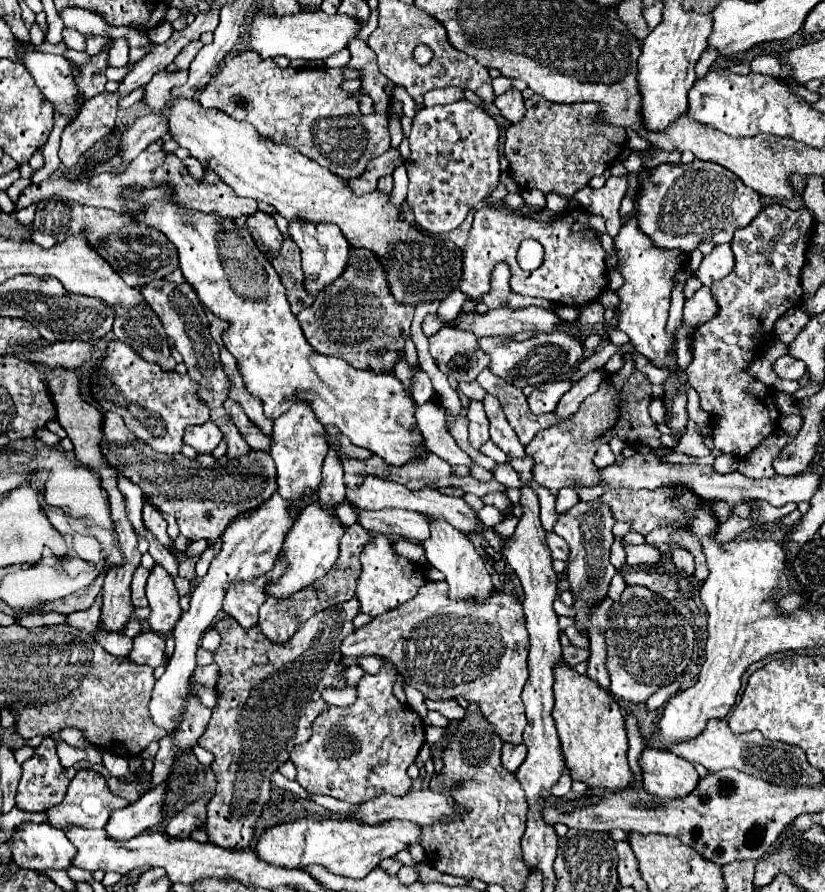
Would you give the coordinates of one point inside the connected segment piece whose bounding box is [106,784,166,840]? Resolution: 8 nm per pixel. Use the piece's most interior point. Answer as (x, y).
(147, 812)

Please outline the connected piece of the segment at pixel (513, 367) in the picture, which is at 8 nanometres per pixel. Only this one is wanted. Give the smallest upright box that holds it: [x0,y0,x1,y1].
[478,332,582,388]

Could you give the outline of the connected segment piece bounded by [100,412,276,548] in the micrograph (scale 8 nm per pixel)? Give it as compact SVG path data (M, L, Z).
M114 412L102 414L102 430L104 430L104 436L102 436L100 448L108 466L122 472L134 484L138 484L144 496L160 512L174 514L180 534L188 538L190 542L204 538L208 540L208 548L214 546L218 538L222 536L222 532L226 530L226 522L232 522L234 518L242 514L242 506L262 506L276 492L276 466L272 462L272 456L264 450L250 450L246 458L236 458L236 462L226 460L226 458L216 460L212 454L198 454L196 458L178 456L176 460L170 462L168 454L156 454L148 444L140 442L132 432L128 432L124 426L124 420L120 420L120 416Z

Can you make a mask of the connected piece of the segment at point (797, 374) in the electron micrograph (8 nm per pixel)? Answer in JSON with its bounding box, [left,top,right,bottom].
[774,356,806,380]

